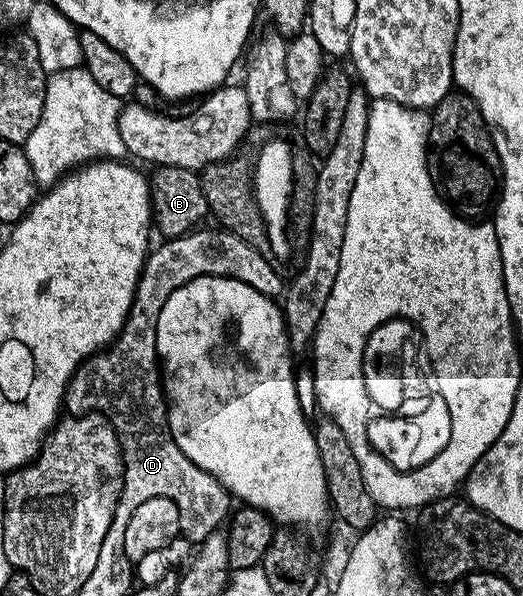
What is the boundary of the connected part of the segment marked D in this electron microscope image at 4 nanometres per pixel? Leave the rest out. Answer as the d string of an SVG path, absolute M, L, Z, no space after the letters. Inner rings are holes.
M204 230L169 238L147 254L134 302L118 337L105 351L83 361L66 387L64 401L69 408L70 405L74 408L71 410L86 415L86 405L98 405L98 411L106 409L105 420L112 423L122 448L122 494L116 497L114 533L109 533L110 545L106 545L106 557L102 557L102 561L114 561L114 557L118 557L118 545L124 545L122 525L128 525L126 517L132 519L130 509L136 511L136 507L147 499L172 499L180 511L181 536L193 543L200 543L208 539L208 535L219 532L232 509L232 498L226 488L211 473L196 467L170 437L168 406L160 380L156 324L169 295L176 287L186 285L194 278L236 278L275 299L283 294L286 285L278 275L279 270L266 261L261 250L225 230Z

